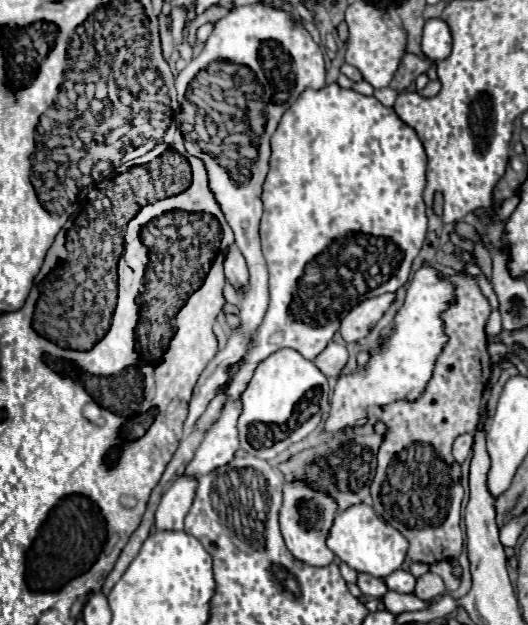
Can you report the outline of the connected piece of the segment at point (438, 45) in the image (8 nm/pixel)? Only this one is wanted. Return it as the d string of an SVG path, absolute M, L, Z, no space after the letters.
M441 18L427 20L423 28L421 50L433 62L443 60L451 54L451 32L449 32L449 26Z

